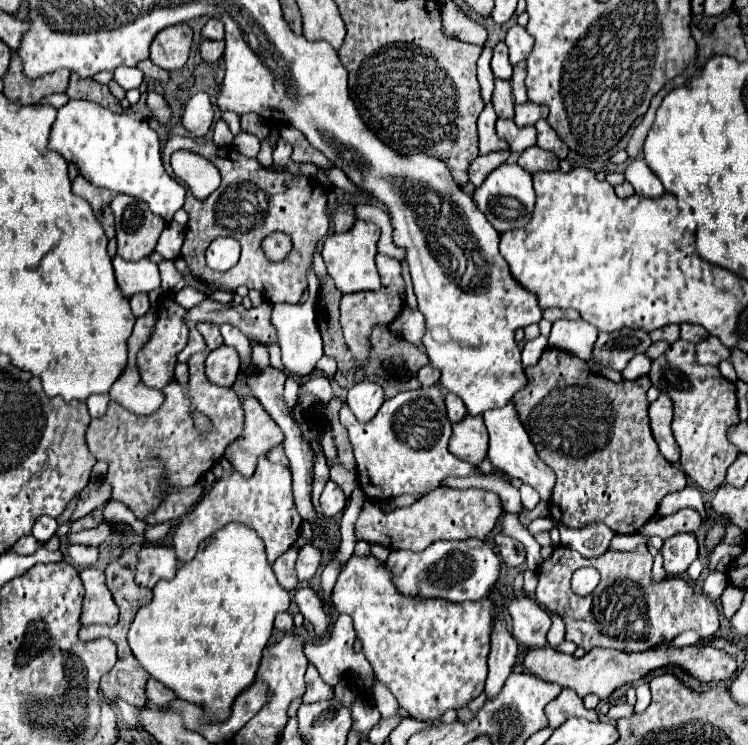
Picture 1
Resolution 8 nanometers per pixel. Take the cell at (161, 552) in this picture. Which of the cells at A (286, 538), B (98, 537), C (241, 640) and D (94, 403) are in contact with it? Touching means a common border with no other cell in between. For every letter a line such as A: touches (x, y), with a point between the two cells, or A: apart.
A: touches (175, 554)
B: apart
C: touches (166, 579)
D: apart

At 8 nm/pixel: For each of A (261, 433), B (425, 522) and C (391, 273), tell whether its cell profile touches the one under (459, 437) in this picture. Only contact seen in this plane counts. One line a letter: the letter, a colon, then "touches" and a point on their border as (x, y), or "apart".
A: apart
B: apart
C: apart

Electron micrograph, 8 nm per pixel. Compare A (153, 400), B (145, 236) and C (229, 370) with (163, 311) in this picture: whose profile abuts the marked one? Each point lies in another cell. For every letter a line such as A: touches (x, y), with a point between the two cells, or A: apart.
A: touches (142, 379)
B: apart
C: apart

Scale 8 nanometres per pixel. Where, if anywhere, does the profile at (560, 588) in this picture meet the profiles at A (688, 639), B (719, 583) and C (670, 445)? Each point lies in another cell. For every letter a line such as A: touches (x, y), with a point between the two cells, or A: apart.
A: touches (686, 631)
B: touches (706, 595)
C: apart

